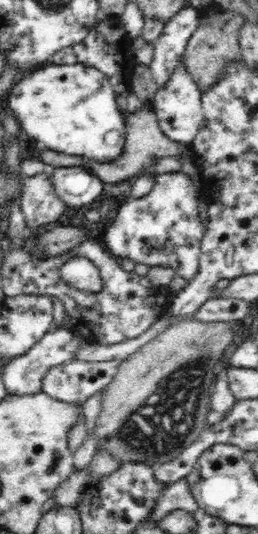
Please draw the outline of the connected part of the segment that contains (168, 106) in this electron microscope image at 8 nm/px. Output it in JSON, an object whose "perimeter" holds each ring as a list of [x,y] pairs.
{"perimeter":[[[184,61],[174,69],[170,79],[158,87],[152,99],[152,107],[160,130],[170,141],[186,145],[191,145],[194,142],[205,116],[201,104],[202,94],[201,89],[189,75],[189,71],[185,69]]]}

